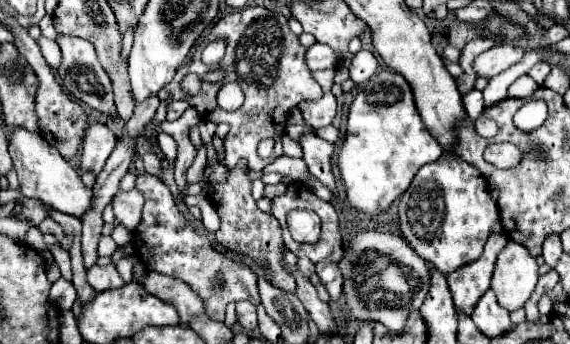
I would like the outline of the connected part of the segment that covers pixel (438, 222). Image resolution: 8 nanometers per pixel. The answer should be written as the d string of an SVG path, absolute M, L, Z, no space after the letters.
M444 151L438 161L426 163L414 175L410 187L400 197L398 217L406 243L422 259L448 275L482 255L490 227L498 223L498 207L490 195L486 177L474 165Z

